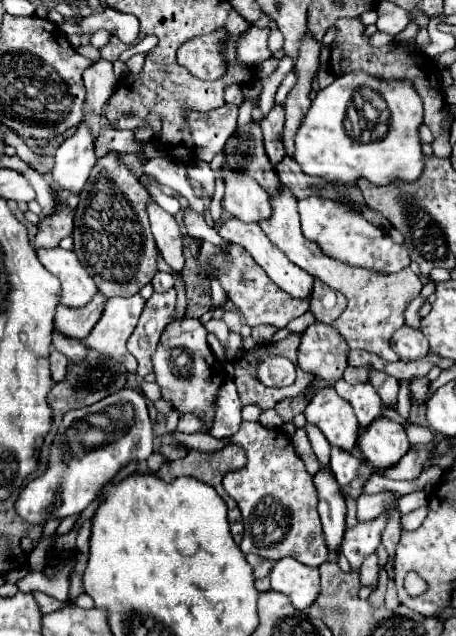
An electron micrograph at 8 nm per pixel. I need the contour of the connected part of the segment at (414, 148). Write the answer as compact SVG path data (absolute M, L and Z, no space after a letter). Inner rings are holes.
M351 71L337 77L329 87L321 89L311 103L301 127L295 135L295 153L293 159L299 163L301 171L315 175L327 181L355 183L357 179L369 179L373 185L387 183L415 183L423 171L423 153L419 127L423 123L423 103L415 91L415 85L401 79L375 79L365 71ZM359 87L369 87L377 91L385 101L391 113L389 131L381 141L359 143L349 139L345 133L345 113L353 101L353 93Z

